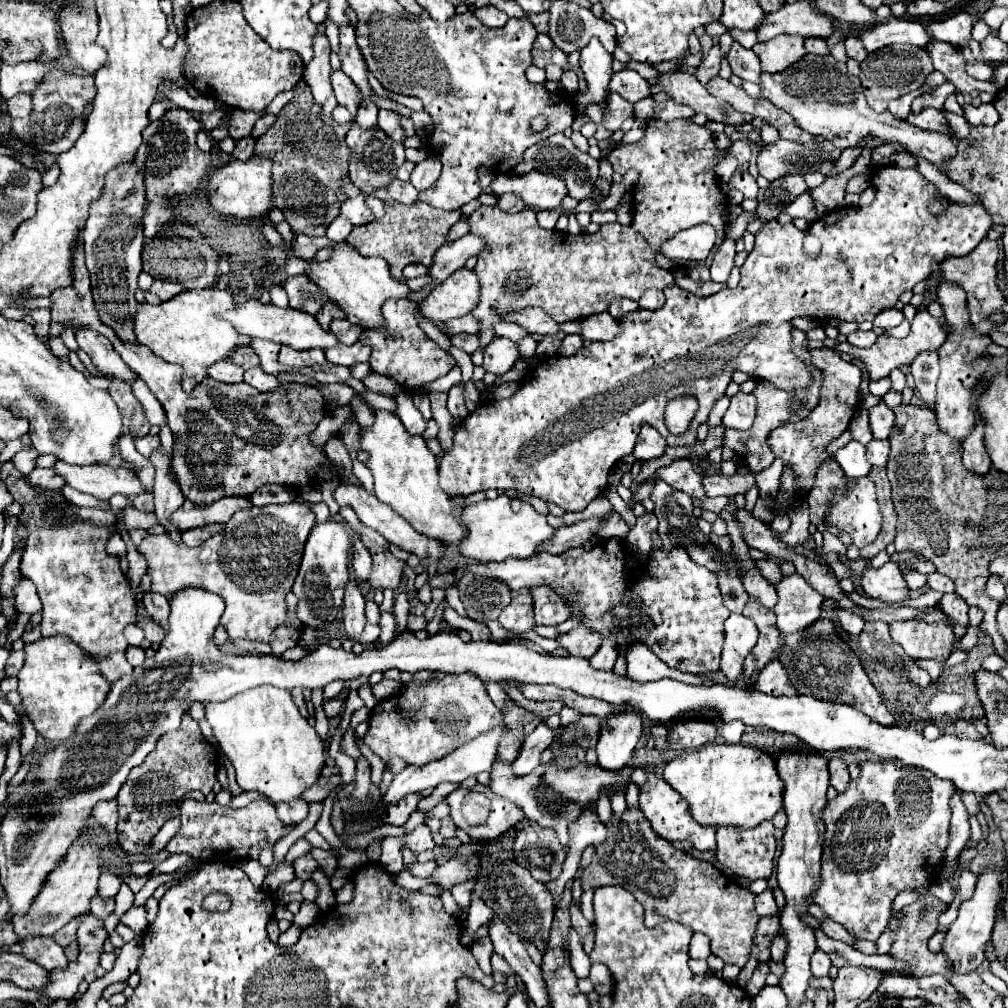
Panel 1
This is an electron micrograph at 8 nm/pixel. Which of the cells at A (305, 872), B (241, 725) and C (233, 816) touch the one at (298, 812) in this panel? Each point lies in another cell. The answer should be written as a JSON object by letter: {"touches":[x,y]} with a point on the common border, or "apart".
{"A":"apart","B":{"touches":[288,801]},"C":{"touches":[280,818]}}

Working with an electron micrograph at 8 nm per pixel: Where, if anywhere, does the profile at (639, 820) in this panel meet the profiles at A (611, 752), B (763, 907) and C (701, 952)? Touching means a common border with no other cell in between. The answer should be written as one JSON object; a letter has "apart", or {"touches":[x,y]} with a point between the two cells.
{"A":"apart","B":{"touches":[754,907]},"C":{"touches":[707,937]}}

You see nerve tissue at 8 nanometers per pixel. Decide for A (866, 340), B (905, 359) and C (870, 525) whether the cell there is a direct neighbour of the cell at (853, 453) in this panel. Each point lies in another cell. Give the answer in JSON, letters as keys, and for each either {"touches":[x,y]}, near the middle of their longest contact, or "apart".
{"A":"apart","B":"apart","C":{"touches":[857,477]}}

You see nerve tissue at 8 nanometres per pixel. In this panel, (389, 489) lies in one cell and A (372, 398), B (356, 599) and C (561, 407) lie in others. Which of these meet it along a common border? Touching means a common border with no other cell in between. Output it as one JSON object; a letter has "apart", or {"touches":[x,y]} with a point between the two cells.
{"A":{"touches":[385,410]},"B":"apart","C":{"touches":[439,482]}}

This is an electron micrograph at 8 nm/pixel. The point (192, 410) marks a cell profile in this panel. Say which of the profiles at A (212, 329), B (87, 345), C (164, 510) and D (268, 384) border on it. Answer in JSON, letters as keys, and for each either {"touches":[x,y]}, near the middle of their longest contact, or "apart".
{"A":{"touches":[174,364]},"B":{"touches":[113,348]},"C":{"touches":[181,489]},"D":{"touches":[257,390]}}

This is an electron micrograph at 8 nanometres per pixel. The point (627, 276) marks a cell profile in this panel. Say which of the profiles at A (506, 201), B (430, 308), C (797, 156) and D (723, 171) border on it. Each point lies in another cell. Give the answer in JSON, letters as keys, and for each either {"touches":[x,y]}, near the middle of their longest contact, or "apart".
{"A":{"touches":[510,212]},"B":{"touches":[479,289]},"C":"apart","D":"apart"}

